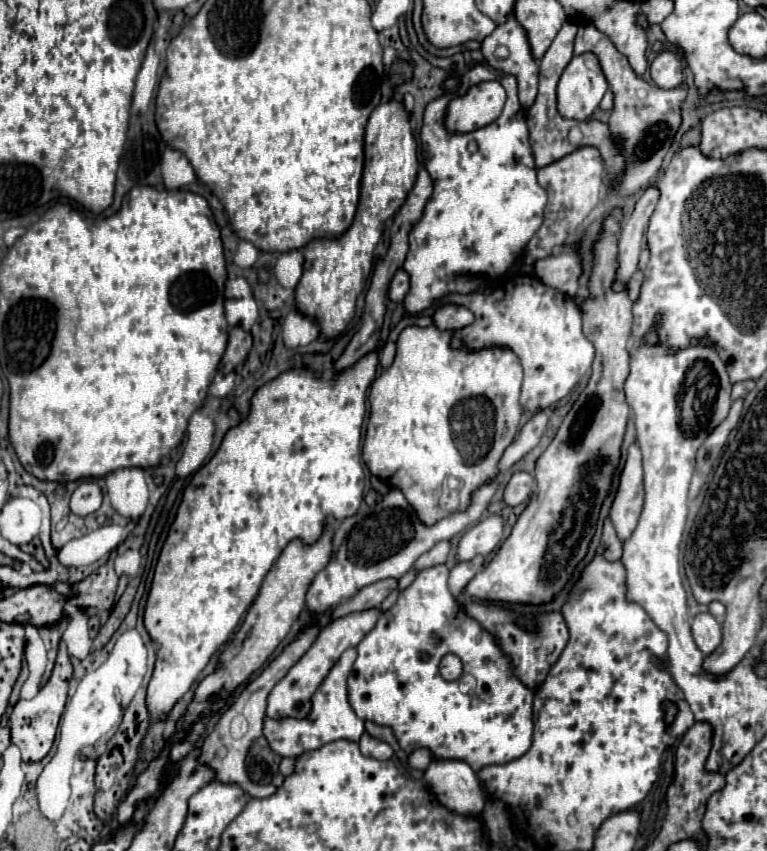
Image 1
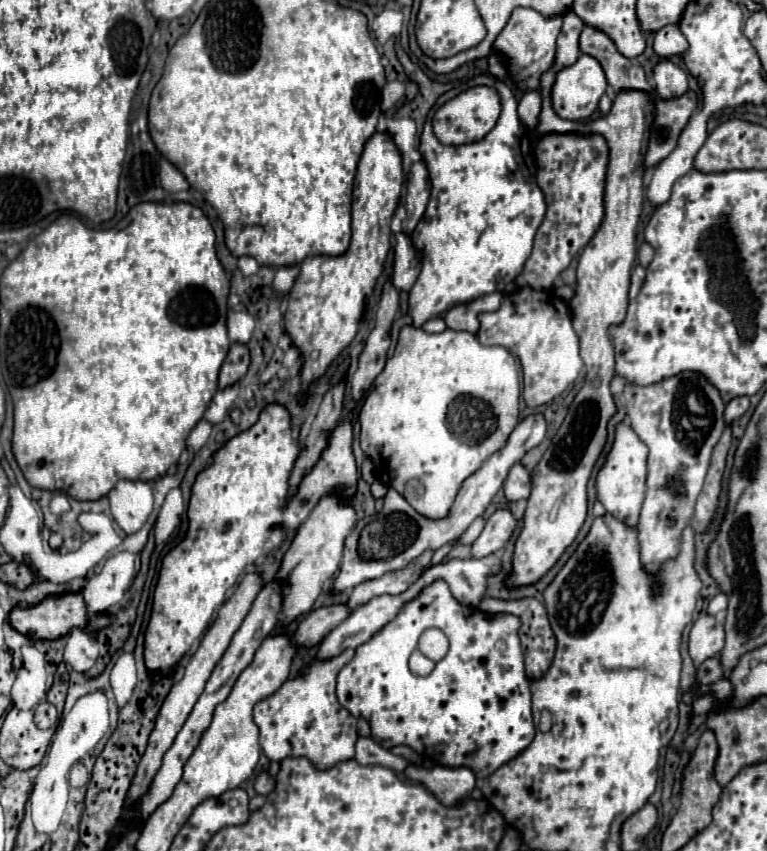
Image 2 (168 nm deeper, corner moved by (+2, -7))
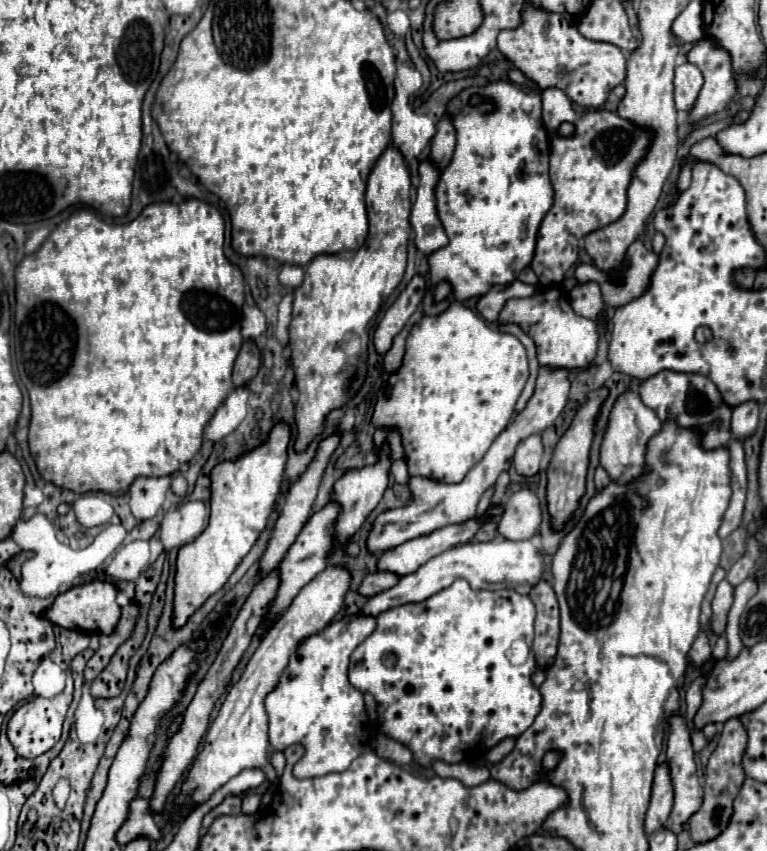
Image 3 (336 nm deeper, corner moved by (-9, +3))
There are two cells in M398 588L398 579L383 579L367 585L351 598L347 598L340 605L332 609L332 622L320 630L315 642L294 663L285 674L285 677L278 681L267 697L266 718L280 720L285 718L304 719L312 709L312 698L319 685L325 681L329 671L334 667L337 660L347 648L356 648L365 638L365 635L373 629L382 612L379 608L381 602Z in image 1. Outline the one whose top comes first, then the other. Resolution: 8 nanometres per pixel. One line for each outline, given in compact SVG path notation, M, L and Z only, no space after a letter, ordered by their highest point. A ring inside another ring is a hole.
M383 579L367 585L351 598L332 609L331 619L339 619L353 613L379 608L381 602L398 588L398 579Z
M369 609L360 613L353 613L339 619L334 619L320 630L315 642L294 663L285 674L285 677L278 681L267 697L266 718L280 720L285 718L304 719L312 709L312 698L319 685L325 681L329 671L334 667L337 660L347 648L356 648L365 638L365 635L373 629L382 612L380 609Z

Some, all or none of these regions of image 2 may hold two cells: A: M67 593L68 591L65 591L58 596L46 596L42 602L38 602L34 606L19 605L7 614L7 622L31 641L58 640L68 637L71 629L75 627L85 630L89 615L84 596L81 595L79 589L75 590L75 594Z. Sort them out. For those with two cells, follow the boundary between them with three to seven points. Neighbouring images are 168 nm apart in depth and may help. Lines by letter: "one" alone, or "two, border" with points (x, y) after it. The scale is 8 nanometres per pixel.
A: one

